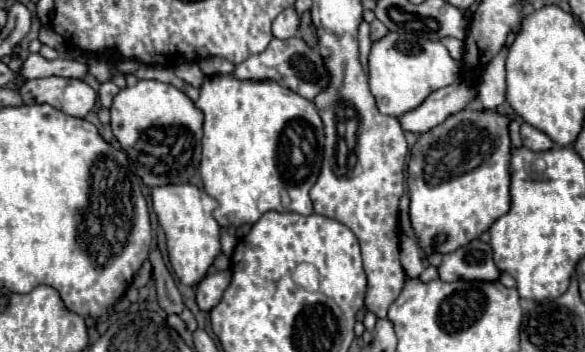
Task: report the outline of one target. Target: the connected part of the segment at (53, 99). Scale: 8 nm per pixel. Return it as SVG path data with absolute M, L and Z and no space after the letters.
M45 77L25 81L21 87L21 97L25 105L47 103L67 115L85 117L93 109L97 93L79 79Z

